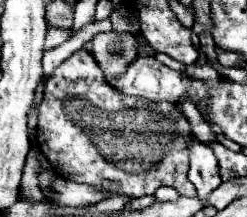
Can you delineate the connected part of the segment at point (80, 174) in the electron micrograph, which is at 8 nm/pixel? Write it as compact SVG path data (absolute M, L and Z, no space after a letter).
M82 49L76 51L53 71L44 89L46 90L40 103L38 119L38 147L62 179L86 183L92 187L100 187L102 179L116 179L122 183L122 195L132 197L152 195L160 185L170 185L178 189L180 195L190 197L192 187L186 177L190 157L188 147L192 141L198 139L192 135L190 121L184 117L178 105L170 105L166 101L152 105L140 97L128 96L110 88L104 81L98 63L92 59L90 53Z

